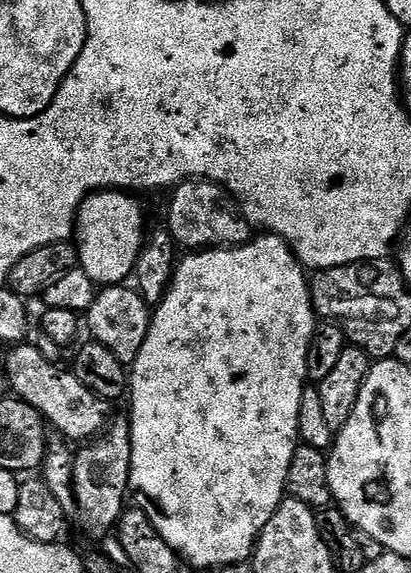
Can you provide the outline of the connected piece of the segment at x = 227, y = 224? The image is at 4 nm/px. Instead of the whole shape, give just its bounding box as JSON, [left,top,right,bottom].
[165,179,252,251]

